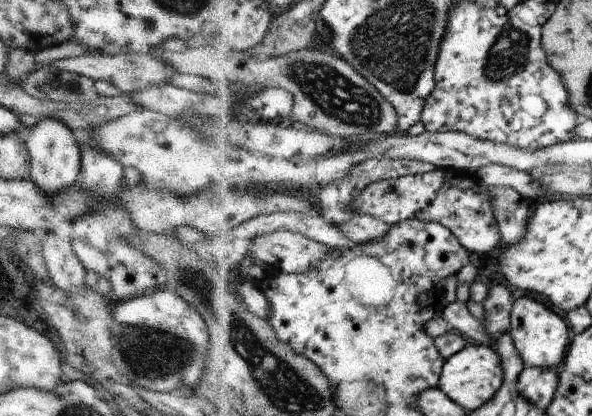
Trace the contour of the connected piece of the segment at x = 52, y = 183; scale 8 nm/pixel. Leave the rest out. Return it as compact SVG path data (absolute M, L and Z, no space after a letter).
M54 117L38 118L24 138L30 155L32 179L47 195L59 195L73 187L81 171L80 134Z

